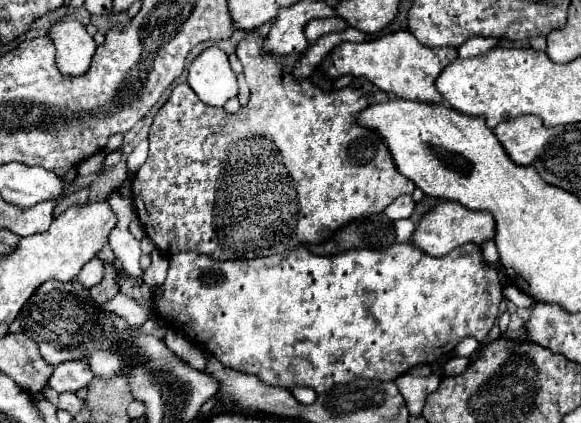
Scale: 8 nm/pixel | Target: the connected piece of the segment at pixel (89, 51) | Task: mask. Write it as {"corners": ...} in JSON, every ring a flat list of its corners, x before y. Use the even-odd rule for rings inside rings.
{"corners":[[67,21,57,25,51,33,57,47,57,69,65,77,81,77,87,73,91,57,97,49,93,37,79,21]]}

